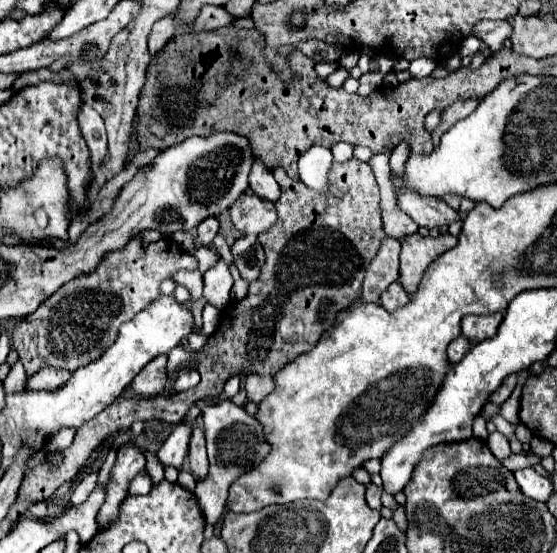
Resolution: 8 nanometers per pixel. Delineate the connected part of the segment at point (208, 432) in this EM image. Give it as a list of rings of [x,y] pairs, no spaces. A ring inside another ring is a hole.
[[[221,401],[217,405],[203,405],[203,421],[205,421],[205,439],[207,439],[207,455],[209,455],[209,475],[197,483],[195,497],[203,511],[203,517],[209,525],[215,525],[223,515],[229,485],[255,467],[255,463],[263,461],[269,453],[269,443],[265,441],[261,425],[255,417],[247,415],[243,407],[237,407],[231,401]]]

